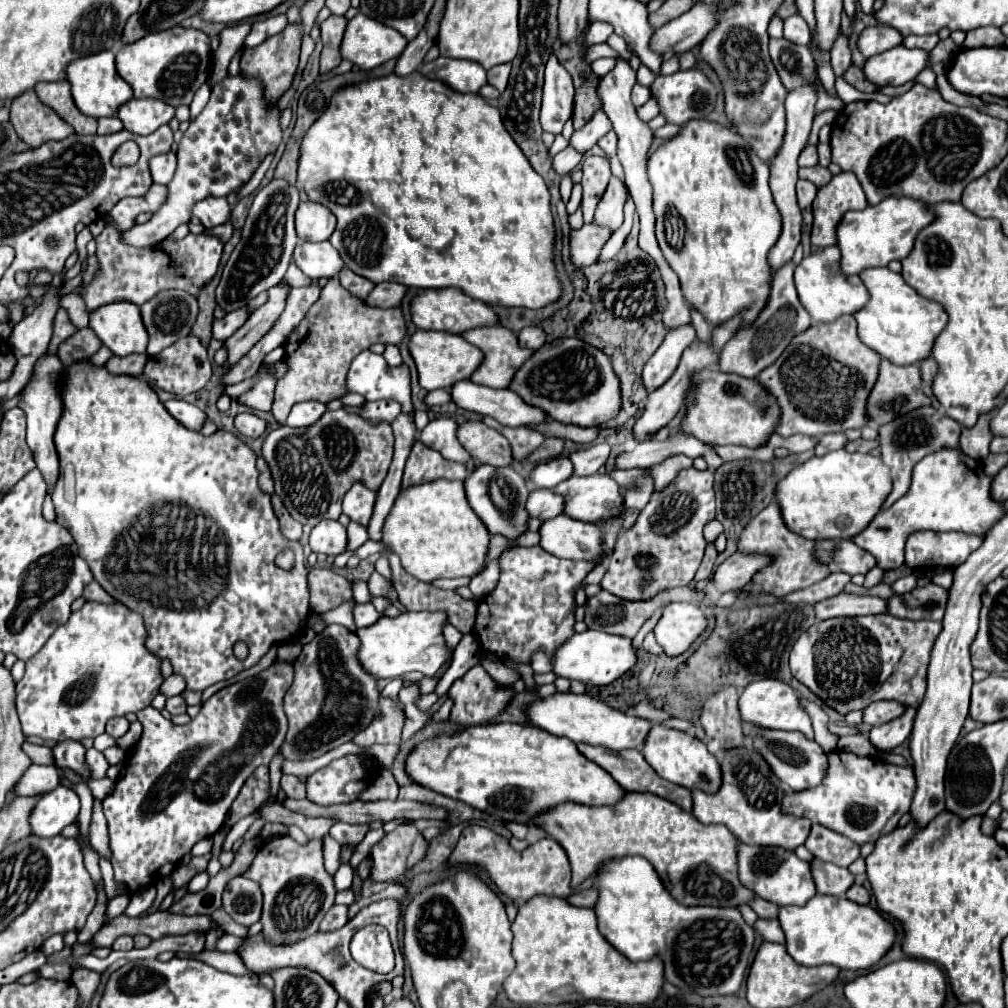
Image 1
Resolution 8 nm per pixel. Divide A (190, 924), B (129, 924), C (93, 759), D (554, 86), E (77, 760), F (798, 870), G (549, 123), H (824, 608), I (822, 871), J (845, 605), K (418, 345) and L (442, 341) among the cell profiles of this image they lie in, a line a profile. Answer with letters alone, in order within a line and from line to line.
A B
C
D G
E
F
H J
I
K L

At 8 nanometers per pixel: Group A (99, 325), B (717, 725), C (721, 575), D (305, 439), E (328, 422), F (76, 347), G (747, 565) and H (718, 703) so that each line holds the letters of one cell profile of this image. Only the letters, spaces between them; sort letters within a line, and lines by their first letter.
A
B H
C G
D E
F

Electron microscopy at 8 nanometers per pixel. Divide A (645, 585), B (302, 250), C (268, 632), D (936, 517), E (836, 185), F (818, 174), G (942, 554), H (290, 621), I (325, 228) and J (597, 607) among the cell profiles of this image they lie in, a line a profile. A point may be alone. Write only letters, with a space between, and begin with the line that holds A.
A
B
C H
D
E
F
G
I
J

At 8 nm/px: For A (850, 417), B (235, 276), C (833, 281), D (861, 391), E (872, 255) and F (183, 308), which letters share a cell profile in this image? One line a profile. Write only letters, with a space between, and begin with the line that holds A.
A D
B
C
E
F

